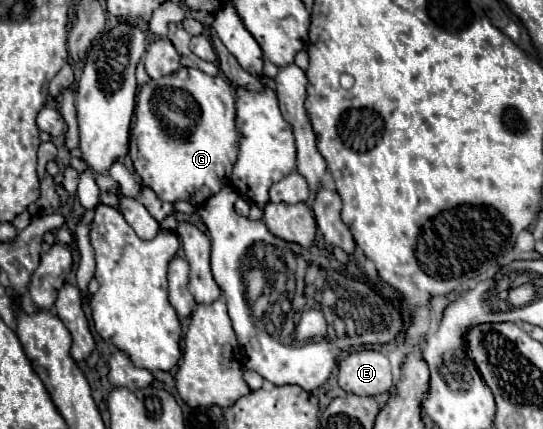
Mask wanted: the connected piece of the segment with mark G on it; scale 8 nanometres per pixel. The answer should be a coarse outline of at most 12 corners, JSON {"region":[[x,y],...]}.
{"region":[[197,68],[137,96],[133,166],[203,206],[239,152],[235,100]]}

